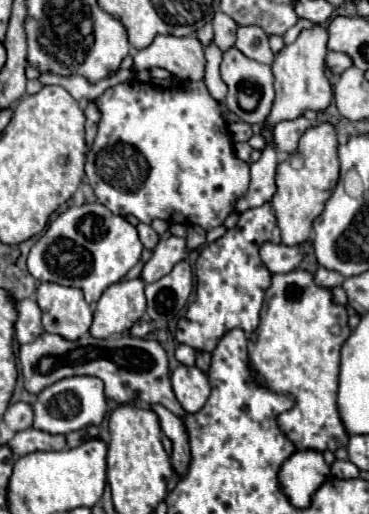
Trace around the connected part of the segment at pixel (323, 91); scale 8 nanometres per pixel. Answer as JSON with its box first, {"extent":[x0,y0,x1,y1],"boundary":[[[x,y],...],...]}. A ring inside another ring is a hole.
{"extent":[263,26,333,132],"boundary":[[[315,26],[313,30],[303,30],[299,38],[285,46],[271,64],[275,76],[275,102],[265,118],[263,126],[273,132],[273,128],[283,120],[295,120],[303,116],[305,110],[327,110],[333,100],[333,88],[325,74],[325,54],[327,54],[327,30]]]}

